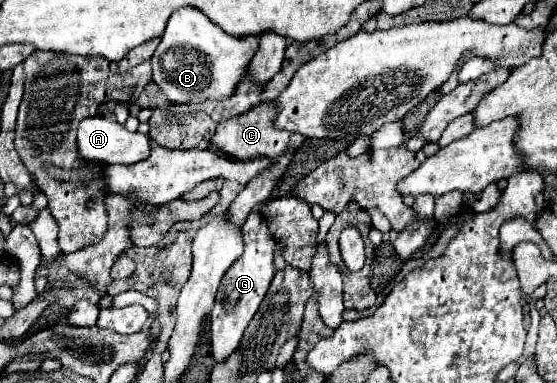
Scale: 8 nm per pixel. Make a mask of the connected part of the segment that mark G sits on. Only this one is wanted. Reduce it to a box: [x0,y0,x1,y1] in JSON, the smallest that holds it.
[210,213,276,361]

